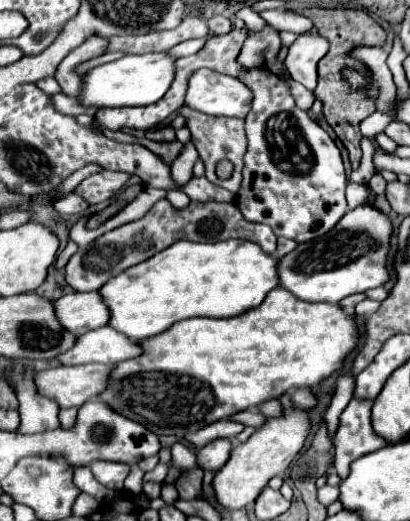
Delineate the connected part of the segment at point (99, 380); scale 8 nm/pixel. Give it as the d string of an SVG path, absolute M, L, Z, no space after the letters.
M88 363L88 365L60 365L46 369L34 375L38 391L54 399L60 407L80 407L88 399L94 399L102 393L104 385L114 367Z

